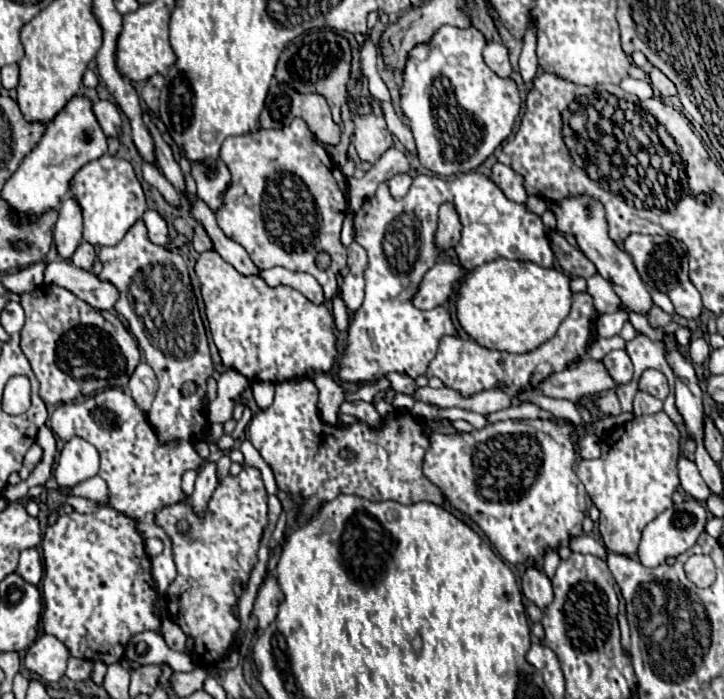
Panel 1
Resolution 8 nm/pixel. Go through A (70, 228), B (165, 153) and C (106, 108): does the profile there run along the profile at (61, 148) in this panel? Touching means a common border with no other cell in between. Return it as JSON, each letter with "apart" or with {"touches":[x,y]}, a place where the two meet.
{"A":{"touches":[62,198]},"B":"apart","C":{"touches":[98,121]}}

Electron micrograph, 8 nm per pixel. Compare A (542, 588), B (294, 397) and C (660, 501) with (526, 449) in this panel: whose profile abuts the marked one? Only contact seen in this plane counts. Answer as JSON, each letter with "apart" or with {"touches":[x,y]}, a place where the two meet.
{"A":{"touches":[536,568]},"B":{"touches":[422,463]},"C":{"touches":[577,474]}}

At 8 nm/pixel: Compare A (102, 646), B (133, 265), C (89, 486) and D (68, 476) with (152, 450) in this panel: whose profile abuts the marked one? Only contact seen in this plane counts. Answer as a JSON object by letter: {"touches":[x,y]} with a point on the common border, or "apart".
{"A":{"touches":[130,516]},"B":{"touches":[168,441]},"C":{"touches":[107,487]},"D":{"touches":[91,445]}}

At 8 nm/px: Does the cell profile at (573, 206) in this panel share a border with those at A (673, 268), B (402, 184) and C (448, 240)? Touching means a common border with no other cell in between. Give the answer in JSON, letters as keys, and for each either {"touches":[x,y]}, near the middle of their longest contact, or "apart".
{"A":{"touches":[635,267]},"B":"apart","C":"apart"}

